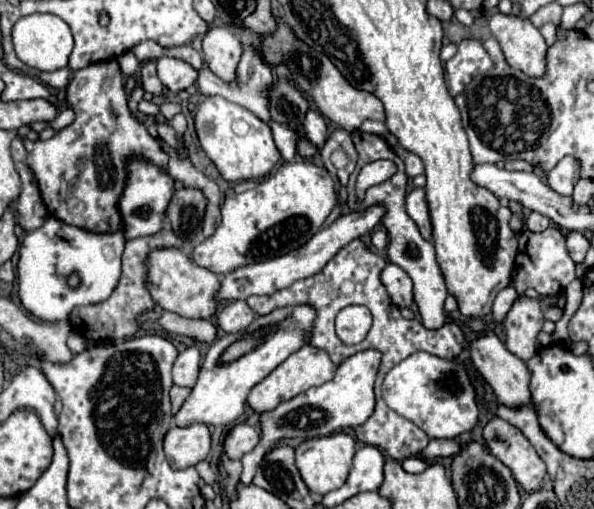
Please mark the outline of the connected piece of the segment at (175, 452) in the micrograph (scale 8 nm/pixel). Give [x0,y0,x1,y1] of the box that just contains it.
[165,423,211,469]

